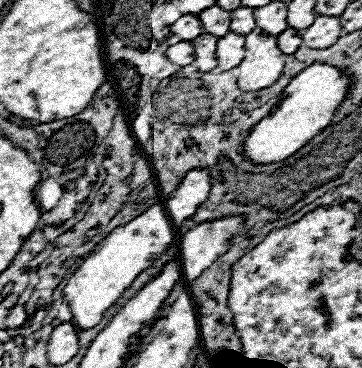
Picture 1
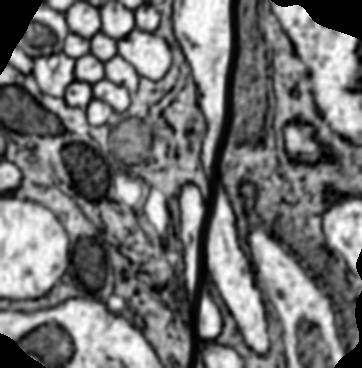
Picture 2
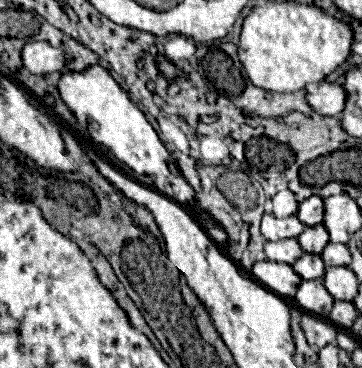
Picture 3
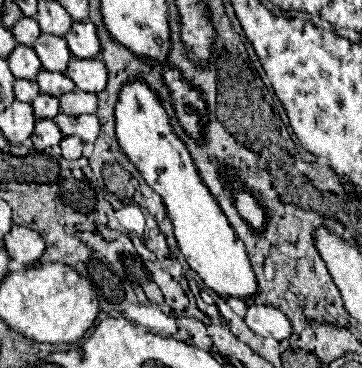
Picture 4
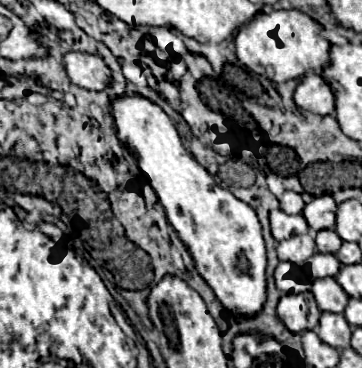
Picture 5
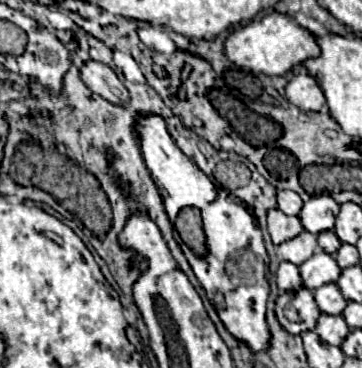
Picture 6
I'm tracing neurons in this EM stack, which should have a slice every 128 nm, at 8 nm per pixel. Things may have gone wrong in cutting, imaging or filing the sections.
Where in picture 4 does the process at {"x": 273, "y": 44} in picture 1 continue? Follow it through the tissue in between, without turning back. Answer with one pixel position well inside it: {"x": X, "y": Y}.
{"x": 89, "y": 75}

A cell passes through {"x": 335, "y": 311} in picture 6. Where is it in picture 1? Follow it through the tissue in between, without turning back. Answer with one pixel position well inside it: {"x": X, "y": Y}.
{"x": 273, "y": 18}

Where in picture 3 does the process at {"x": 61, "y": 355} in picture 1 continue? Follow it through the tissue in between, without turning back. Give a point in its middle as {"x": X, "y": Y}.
{"x": 41, "y": 58}

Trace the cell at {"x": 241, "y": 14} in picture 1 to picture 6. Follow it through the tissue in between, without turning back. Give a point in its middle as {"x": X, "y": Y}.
{"x": 322, "y": 269}

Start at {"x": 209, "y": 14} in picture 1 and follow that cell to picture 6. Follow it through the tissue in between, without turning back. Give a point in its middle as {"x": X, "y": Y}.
{"x": 328, "y": 241}

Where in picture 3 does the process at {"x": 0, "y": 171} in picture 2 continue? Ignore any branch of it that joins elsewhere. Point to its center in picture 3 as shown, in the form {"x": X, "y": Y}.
{"x": 329, "y": 99}

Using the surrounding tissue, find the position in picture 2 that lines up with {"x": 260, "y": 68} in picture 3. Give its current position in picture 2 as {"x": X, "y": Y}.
{"x": 56, "y": 244}

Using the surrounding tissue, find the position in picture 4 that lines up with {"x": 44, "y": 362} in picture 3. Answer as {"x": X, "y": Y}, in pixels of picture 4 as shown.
{"x": 358, "y": 32}

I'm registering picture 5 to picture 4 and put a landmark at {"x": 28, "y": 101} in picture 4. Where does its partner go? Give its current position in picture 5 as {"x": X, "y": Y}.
{"x": 345, "y": 241}

